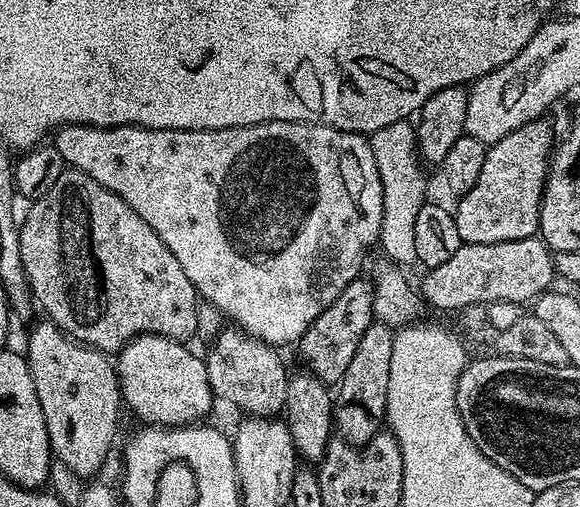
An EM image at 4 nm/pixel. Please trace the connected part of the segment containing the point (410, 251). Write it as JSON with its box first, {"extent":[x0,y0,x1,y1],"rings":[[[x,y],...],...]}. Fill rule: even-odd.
{"extent":[369,120,427,264],"rings":[[[402,120],[395,124],[387,124],[387,128],[379,128],[379,132],[375,132],[369,138],[369,147],[375,156],[375,164],[379,168],[379,180],[383,184],[383,224],[379,246],[380,249],[385,249],[386,259],[402,264],[401,262],[415,259],[415,216],[419,216],[419,208],[423,208],[427,201],[424,170],[426,167],[417,152],[417,132],[414,123]]]}

